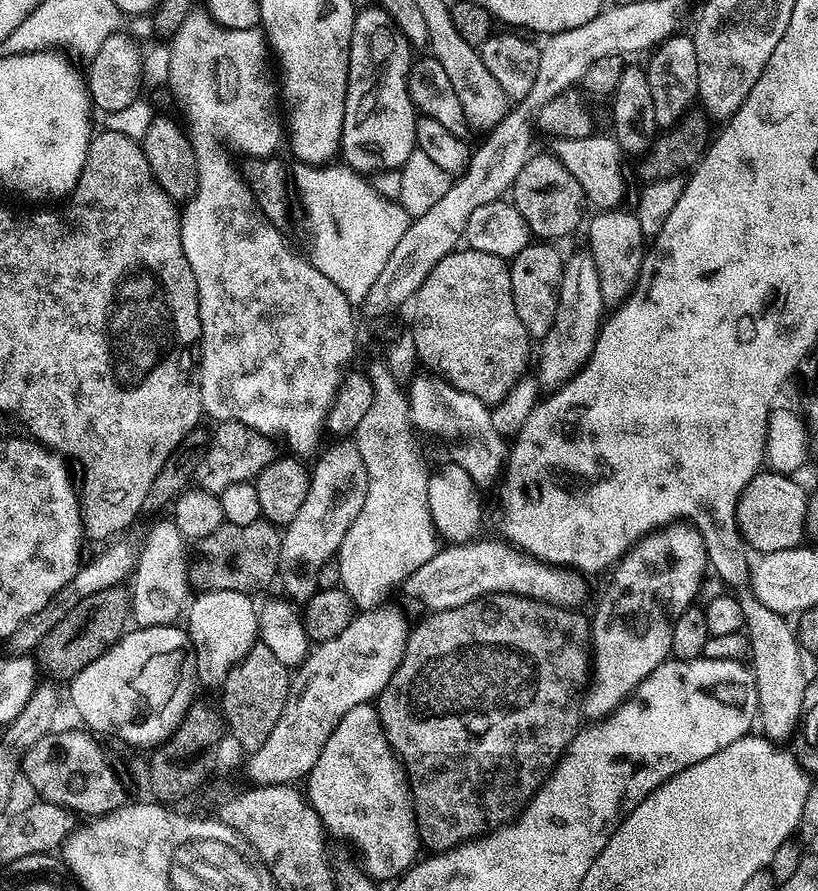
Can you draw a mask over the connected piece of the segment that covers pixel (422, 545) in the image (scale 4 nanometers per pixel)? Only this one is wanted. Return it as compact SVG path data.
M415 429L408 436L354 436L362 460L366 464L366 503L354 525L346 532L336 561L339 566L340 585L350 594L357 611L371 611L384 601L386 592L394 585L401 585L410 574L424 566L438 551L438 537L433 526L429 508L429 471L426 470L416 448L418 442Z

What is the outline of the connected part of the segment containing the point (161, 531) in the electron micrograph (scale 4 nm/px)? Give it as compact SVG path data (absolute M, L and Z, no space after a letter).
M171 519L164 520L145 537L140 558L136 563L136 571L130 577L132 620L141 628L153 628L163 624L175 625L179 621L176 619L179 616L181 619L185 615L190 603L189 545L178 530L178 526L172 523Z

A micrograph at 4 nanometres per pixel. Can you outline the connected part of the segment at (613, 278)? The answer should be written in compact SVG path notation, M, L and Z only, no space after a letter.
M624 206L605 208L595 213L597 216L588 224L588 245L589 251L595 258L598 266L600 285L602 286L602 298L605 302L619 302L625 300L632 293L632 288L636 285L636 279L640 273L640 267L644 261L646 251L646 237L642 234L642 226L638 226L638 218L635 211L624 209Z

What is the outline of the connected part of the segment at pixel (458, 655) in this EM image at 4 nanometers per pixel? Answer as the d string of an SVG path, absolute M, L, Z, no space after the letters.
M491 592L488 596L479 596L476 600L466 602L457 608L447 608L441 612L429 611L428 617L421 622L420 625L413 627L408 634L406 642L406 650L404 657L400 660L400 665L394 670L394 674L390 678L390 682L386 682L386 686L380 691L378 699L375 701L374 707L380 714L380 724L384 727L384 736L390 742L393 752L404 765L404 775L408 777L408 786L412 794L412 809L416 815L416 834L420 838L420 843L427 851L432 854L449 852L452 848L457 848L460 845L467 844L469 841L478 841L481 837L486 837L489 834L496 832L497 829L502 829L511 824L516 818L528 807L536 792L540 787L548 781L548 777L552 775L556 764L564 757L568 751L572 741L576 738L576 733L581 731L582 724L582 701L584 693L590 683L590 665L592 663L592 626L587 615L583 616L583 611L574 608L563 608L554 604L547 604L541 600L535 600L529 596L519 596L518 594L510 594L509 592Z

